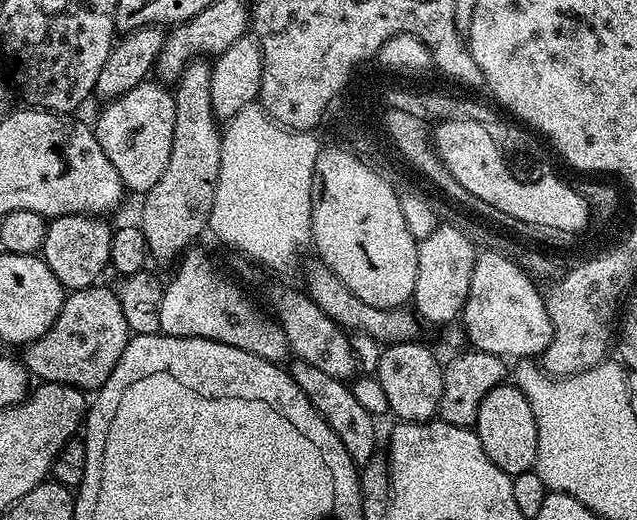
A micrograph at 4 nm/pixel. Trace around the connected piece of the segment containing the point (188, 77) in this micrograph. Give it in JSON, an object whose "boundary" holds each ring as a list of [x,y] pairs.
{"boundary":[[[193,60],[189,62],[180,77],[176,79],[173,99],[175,100],[175,140],[171,144],[171,160],[163,176],[159,176],[155,188],[151,188],[140,199],[141,219],[139,225],[143,236],[147,236],[150,255],[156,258],[180,259],[182,253],[194,245],[201,233],[206,233],[215,200],[215,188],[219,184],[221,167],[222,127],[211,108],[211,76],[213,67],[208,61]]]}

